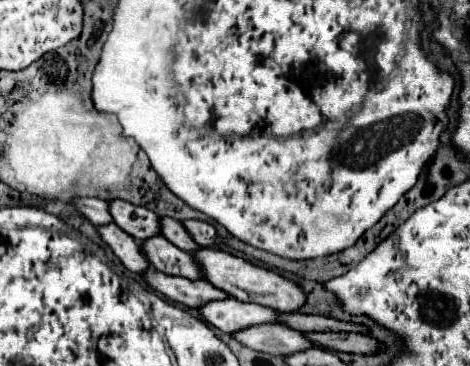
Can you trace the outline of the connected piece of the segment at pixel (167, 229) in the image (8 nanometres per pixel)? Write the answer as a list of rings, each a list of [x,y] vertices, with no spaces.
[[[162,218],[160,220],[162,224],[162,236],[168,238],[174,246],[178,246],[180,250],[186,250],[186,252],[198,252],[202,246],[198,246],[192,236],[188,234],[188,230],[184,228],[182,222],[174,220],[174,218]]]

